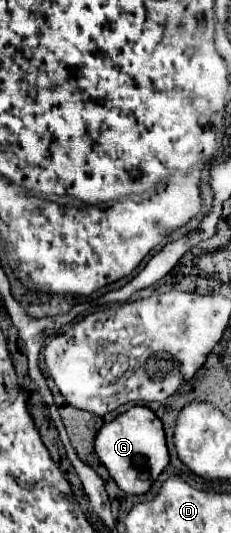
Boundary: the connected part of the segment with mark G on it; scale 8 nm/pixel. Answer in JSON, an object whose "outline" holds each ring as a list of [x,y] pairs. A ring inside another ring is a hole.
{"outline":[[[134,406],[128,412],[120,414],[116,420],[106,424],[100,434],[96,436],[96,454],[108,468],[110,476],[116,480],[116,484],[128,492],[128,494],[144,494],[150,490],[152,482],[158,478],[158,474],[168,466],[168,448],[166,438],[162,430],[162,422],[156,418],[156,414],[150,408]],[[150,470],[150,478],[142,480],[140,472]]]}

